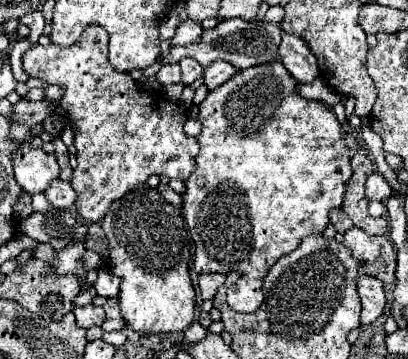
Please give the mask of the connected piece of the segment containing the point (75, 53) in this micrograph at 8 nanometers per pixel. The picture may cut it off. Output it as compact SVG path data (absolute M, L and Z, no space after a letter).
M88 26L82 34L82 38L66 48L60 48L56 44L50 46L34 46L30 48L24 58L24 70L30 76L42 78L48 84L58 84L66 90L66 94L62 96L62 104L56 108L56 114L60 116L62 124L74 124L76 126L76 158L78 158L78 166L72 172L70 184L76 190L78 198L76 198L76 210L78 214L88 220L88 222L98 222L104 218L104 214L108 212L108 206L122 198L130 188L134 188L136 184L142 184L148 180L148 176L158 174L158 176L168 176L168 178L180 178L186 180L196 162L196 154L198 154L198 140L190 138L184 134L182 126L186 122L186 110L184 106L180 106L178 102L172 102L166 96L158 96L156 98L148 92L138 90L136 82L126 74L126 72L116 72L106 56L106 48L108 48L108 34L104 28L100 26Z

